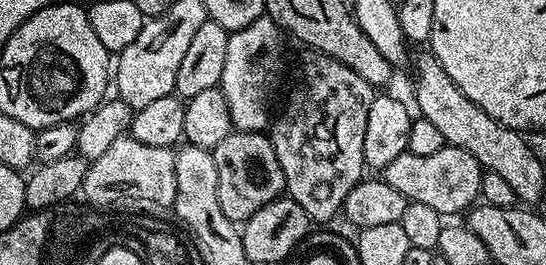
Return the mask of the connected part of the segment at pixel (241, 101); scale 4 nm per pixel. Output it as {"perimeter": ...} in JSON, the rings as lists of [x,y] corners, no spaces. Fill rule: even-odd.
{"perimeter":[[[259,16],[244,29],[229,35],[229,47],[225,54],[225,70],[221,70],[219,87],[229,102],[231,127],[237,132],[263,132],[272,119],[271,91],[279,80],[283,68],[283,40],[281,29],[270,16]]]}

